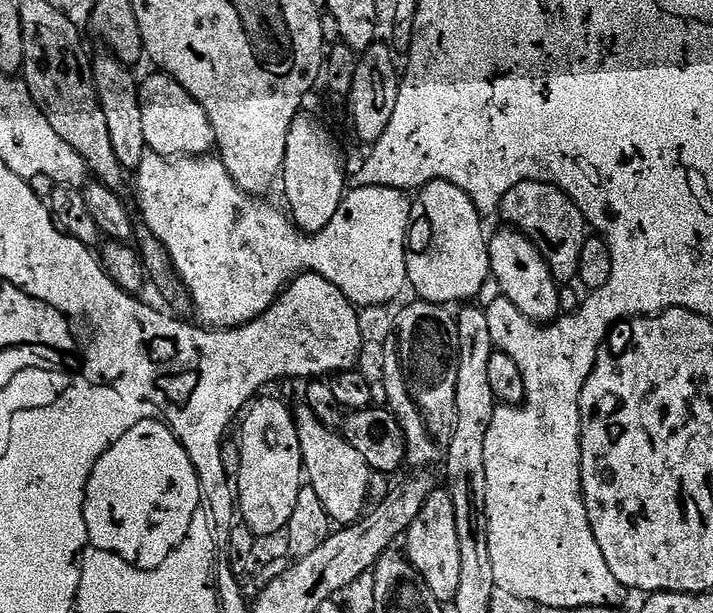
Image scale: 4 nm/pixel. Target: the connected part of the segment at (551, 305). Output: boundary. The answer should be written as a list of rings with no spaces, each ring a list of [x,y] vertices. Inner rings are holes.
[[[504,232],[487,241],[490,276],[494,284],[496,280],[500,287],[499,295],[511,300],[525,319],[537,325],[544,326],[555,321],[558,316],[556,311],[560,308],[560,296],[556,293],[558,285],[544,261],[544,255],[525,236],[516,232]]]

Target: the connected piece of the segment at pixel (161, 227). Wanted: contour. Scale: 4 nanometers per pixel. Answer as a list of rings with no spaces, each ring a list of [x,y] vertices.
[[[145,159],[135,173],[140,216],[148,227],[147,235],[161,244],[171,271],[178,280],[180,275],[200,315],[199,323],[209,329],[242,328],[263,316],[281,291],[287,289],[290,281],[299,277],[305,269],[323,280],[329,280],[349,302],[361,309],[391,305],[391,300],[408,284],[404,253],[408,243],[410,204],[395,190],[356,190],[353,196],[345,195],[329,224],[311,238],[305,238],[283,211],[280,213],[272,208],[264,208],[258,212],[248,204],[243,206],[243,197],[227,175],[200,176],[197,180],[187,180],[184,176],[175,176],[160,164],[163,163],[159,159]]]

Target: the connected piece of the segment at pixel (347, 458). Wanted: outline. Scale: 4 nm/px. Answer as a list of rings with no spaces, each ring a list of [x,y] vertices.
[[[323,427],[298,428],[303,475],[307,487],[314,490],[318,502],[324,508],[329,521],[336,526],[356,523],[365,515],[364,503],[368,500],[368,487],[372,484],[374,472],[368,468],[362,456],[349,447],[343,435]]]

